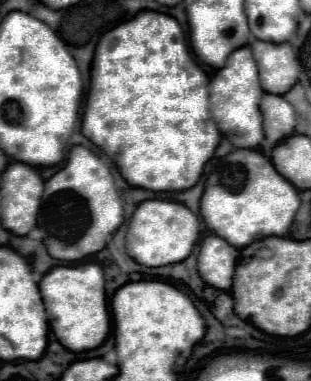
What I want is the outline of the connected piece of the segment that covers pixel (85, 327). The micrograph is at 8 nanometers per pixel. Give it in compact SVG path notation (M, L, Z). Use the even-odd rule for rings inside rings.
M81 263L81 265L61 265L53 267L39 283L41 297L45 301L45 311L49 317L49 325L59 339L59 343L73 351L89 351L99 347L109 333L109 313L105 303L105 277L97 263Z

